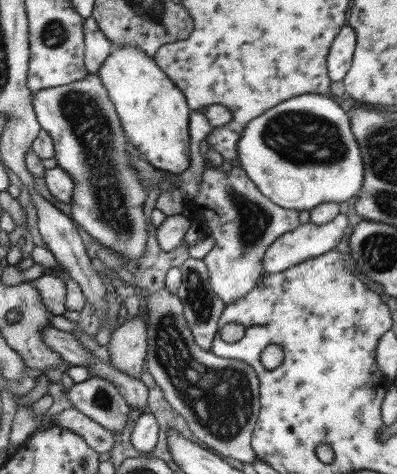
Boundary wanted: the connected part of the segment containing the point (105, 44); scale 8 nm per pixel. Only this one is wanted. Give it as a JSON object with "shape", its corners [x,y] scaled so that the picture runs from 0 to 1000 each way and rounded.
{"shape":[[[227,34],[207,49],[207,82],[212,91],[209,129],[227,156],[244,156],[259,127],[275,118],[282,91],[252,68],[239,42]]]}

